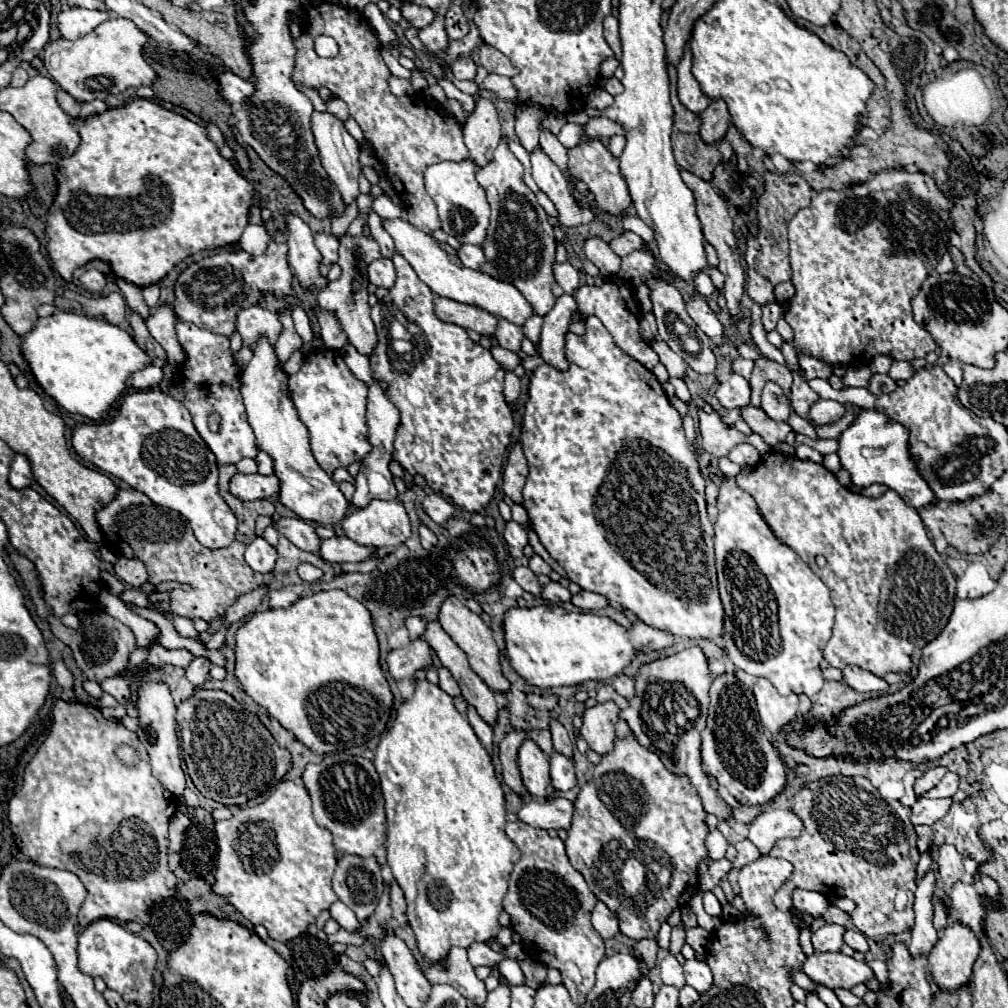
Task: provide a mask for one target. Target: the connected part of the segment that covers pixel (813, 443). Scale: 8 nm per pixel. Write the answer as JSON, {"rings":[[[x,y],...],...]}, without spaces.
{"rings":[[[797,434],[796,435],[796,444],[805,444],[808,445],[817,451],[819,451],[822,455],[828,455],[831,453],[836,453],[838,450],[838,440],[836,439],[819,439],[813,440],[805,435]]]}

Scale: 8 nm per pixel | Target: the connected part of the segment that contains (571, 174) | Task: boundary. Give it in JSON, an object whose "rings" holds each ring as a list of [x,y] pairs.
{"rings":[[[588,138],[584,142],[580,142],[578,146],[568,150],[568,170],[566,176],[574,182],[584,182],[588,186],[588,190],[594,194],[592,202],[586,202],[582,198],[582,194],[570,184],[570,194],[576,200],[576,204],[580,208],[590,208],[590,210],[600,210],[604,214],[610,216],[624,216],[625,211],[631,206],[632,203],[627,183],[620,172],[620,160],[608,150],[608,146],[604,146],[602,140],[596,138]]]}

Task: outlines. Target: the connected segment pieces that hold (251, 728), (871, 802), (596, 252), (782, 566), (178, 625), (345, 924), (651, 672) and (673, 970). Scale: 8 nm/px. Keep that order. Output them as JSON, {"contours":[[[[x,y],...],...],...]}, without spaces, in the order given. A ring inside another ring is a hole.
{"contours":[[[[198,688],[178,704],[176,722],[182,732],[184,762],[194,786],[226,806],[242,806],[274,788],[292,768],[286,748],[280,748],[270,730],[224,690]]],[[[830,776],[818,782],[806,784],[792,800],[790,808],[804,820],[804,832],[800,838],[784,838],[774,844],[770,850],[772,858],[784,858],[792,862],[792,878],[776,892],[774,904],[790,912],[792,910],[792,892],[796,888],[814,890],[830,900],[846,896],[858,904],[858,916],[854,916],[854,926],[868,938],[884,942],[890,934],[906,932],[914,926],[914,892],[916,892],[916,860],[912,856],[912,846],[918,842],[914,824],[910,822],[910,808],[902,806],[898,800],[886,802],[880,792],[872,786],[868,778],[862,776]]],[[[590,238],[590,240],[586,240],[584,252],[586,252],[586,258],[598,266],[600,274],[606,280],[612,280],[612,278],[618,276],[618,272],[620,272],[620,258],[608,248],[606,242],[602,242],[600,238]]],[[[724,474],[718,494],[718,520],[714,524],[714,532],[718,588],[726,610],[722,642],[728,648],[732,662],[754,676],[768,678],[782,696],[812,696],[820,692],[824,684],[820,670],[822,650],[830,640],[834,624],[834,606],[826,584],[804,564],[804,560],[800,560],[800,556],[796,556],[796,552],[792,552],[792,548],[772,534],[770,526],[758,512],[754,498],[736,484],[736,478]]],[[[164,614],[172,624],[174,624],[174,628],[176,628],[176,632],[180,634],[180,636],[184,636],[184,638],[194,638],[194,640],[198,640],[198,632],[196,632],[196,628],[194,628],[194,624],[192,624],[192,620],[190,618],[182,618],[182,616],[174,616],[174,614]]],[[[336,900],[336,902],[330,906],[330,914],[332,914],[332,918],[334,918],[342,928],[356,928],[356,924],[358,924],[356,914],[354,914],[344,902],[340,902],[340,900]]],[[[692,646],[676,656],[656,660],[640,668],[636,680],[636,696],[630,700],[630,706],[620,712],[620,718],[628,722],[636,740],[656,752],[664,766],[676,776],[688,776],[690,784],[696,788],[702,806],[708,814],[716,814],[718,820],[732,820],[732,806],[710,786],[708,776],[704,776],[702,766],[698,764],[698,742],[700,730],[704,728],[706,708],[708,708],[708,688],[712,676],[708,672],[708,660],[698,646]],[[680,684],[680,712],[674,714],[672,702]]],[[[668,954],[668,956],[662,958],[662,962],[660,962],[660,976],[662,976],[664,984],[676,986],[676,988],[682,988],[686,984],[684,970],[682,970],[680,962],[672,954]]]]}

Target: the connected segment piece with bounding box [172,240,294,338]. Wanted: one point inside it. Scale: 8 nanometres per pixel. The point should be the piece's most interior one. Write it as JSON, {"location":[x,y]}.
{"location":[210,293]}

